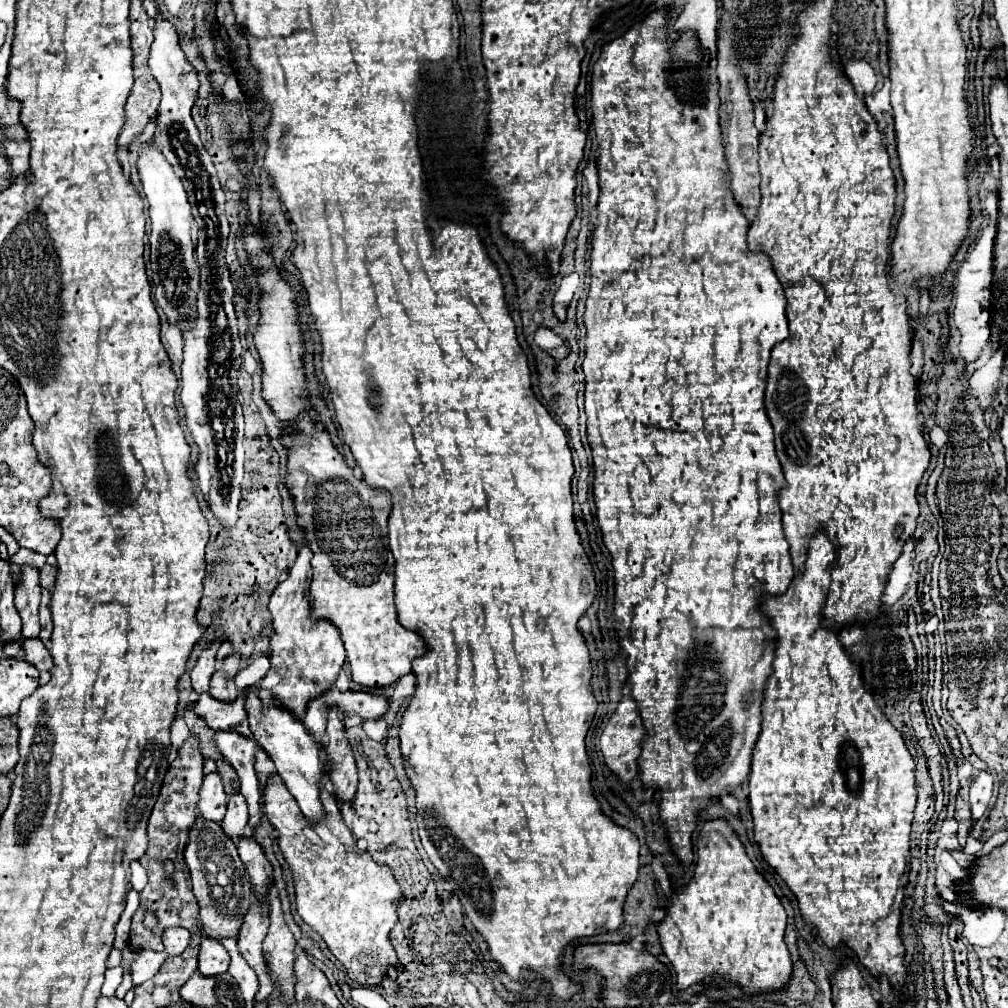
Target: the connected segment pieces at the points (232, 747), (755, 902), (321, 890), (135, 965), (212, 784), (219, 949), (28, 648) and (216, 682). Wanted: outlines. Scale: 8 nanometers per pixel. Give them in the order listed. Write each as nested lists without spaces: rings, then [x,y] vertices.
[[[216,732],[214,736],[224,760],[230,760],[234,764],[234,770],[240,778],[240,792],[246,798],[246,804],[250,808],[250,826],[260,824],[260,788],[258,788],[258,776],[254,770],[254,758],[258,752],[258,744],[248,738],[240,736],[238,732]]]
[[[712,820],[712,832],[708,835],[709,826],[710,821],[705,822],[699,834],[699,838],[706,840],[701,839],[702,842],[699,840],[697,843],[696,868],[692,880],[678,892],[672,892],[668,904],[664,906],[664,918],[656,924],[662,950],[676,970],[676,982],[680,990],[704,980],[704,976],[714,972],[738,982],[738,986],[746,988],[748,994],[778,990],[788,982],[792,974],[792,960],[784,944],[786,910],[774,894],[772,886],[750,862],[744,844],[728,820]]]
[[[274,776],[264,788],[266,816],[280,832],[278,844],[292,868],[300,918],[322,936],[354,982],[374,988],[384,980],[390,966],[402,968],[390,942],[390,930],[398,924],[402,892],[392,870],[386,864],[374,862],[370,852],[356,846],[336,806],[336,798],[326,790],[322,790],[322,804],[326,808],[326,820],[322,824],[310,824],[280,776]]]
[[[140,950],[134,954],[130,972],[132,972],[132,982],[138,986],[146,980],[150,980],[158,968],[162,966],[162,960],[166,958],[164,952],[156,952],[156,950]]]
[[[218,772],[206,774],[200,788],[200,802],[198,802],[200,814],[206,816],[206,820],[220,822],[224,818],[226,804],[228,804],[228,796],[224,792],[222,778],[218,776]]]
[[[202,936],[198,962],[200,962],[198,970],[204,976],[216,976],[216,974],[222,974],[222,972],[228,970],[230,956],[228,956],[226,948],[218,940],[212,940],[208,936]]]
[[[24,638],[22,648],[24,648],[22,658],[30,660],[30,664],[34,664],[38,670],[50,670],[54,666],[50,650],[44,646],[40,638]]]
[[[230,654],[222,660],[220,668],[212,674],[212,680],[210,680],[210,694],[218,700],[234,700],[238,696],[238,690],[236,690],[236,684],[234,684],[234,676],[236,672],[240,670],[240,654]]]

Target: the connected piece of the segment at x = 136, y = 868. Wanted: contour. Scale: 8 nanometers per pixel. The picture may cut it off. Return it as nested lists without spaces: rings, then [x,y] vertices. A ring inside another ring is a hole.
[[[134,862],[132,864],[132,878],[130,878],[130,882],[132,882],[132,888],[136,892],[140,892],[146,886],[148,876],[146,876],[146,870],[144,870],[144,866],[140,862]]]

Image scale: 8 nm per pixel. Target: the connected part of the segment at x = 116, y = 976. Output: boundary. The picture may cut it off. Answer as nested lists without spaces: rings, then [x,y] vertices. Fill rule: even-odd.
[[[122,966],[110,968],[110,970],[106,972],[106,980],[104,980],[102,992],[116,992],[116,988],[120,986],[120,982],[122,982]]]

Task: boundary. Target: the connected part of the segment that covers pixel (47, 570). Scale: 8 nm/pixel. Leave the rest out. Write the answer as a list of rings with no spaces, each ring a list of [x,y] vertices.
[[[44,564],[40,568],[40,584],[42,584],[42,588],[52,590],[54,588],[54,582],[56,582],[56,576],[58,576],[58,568],[56,566],[50,566],[50,564]]]

